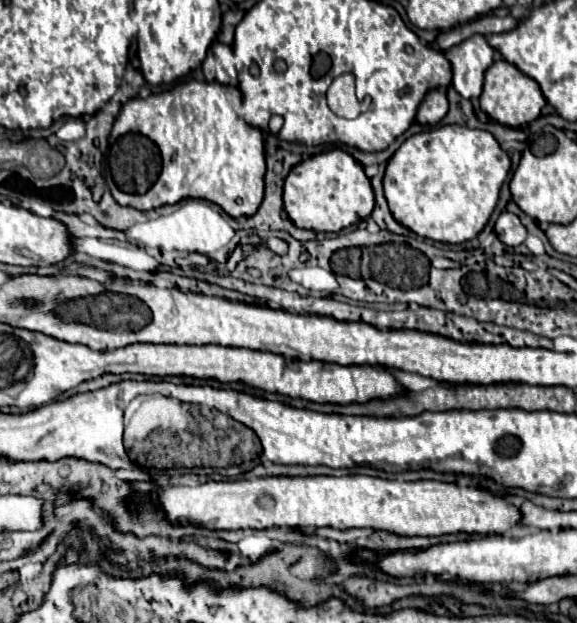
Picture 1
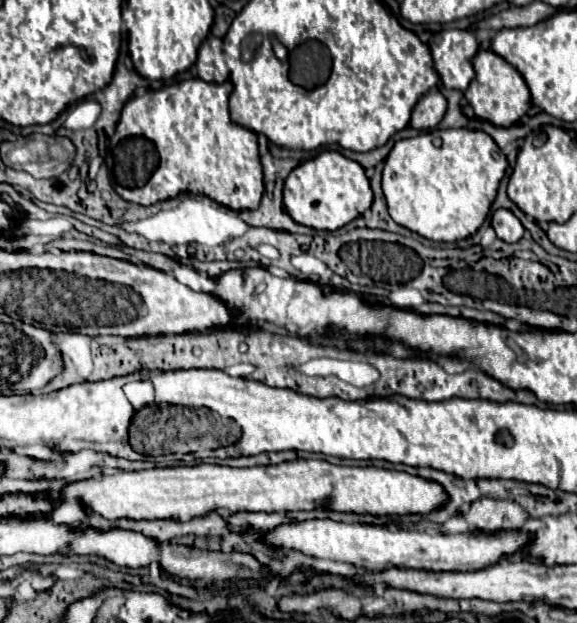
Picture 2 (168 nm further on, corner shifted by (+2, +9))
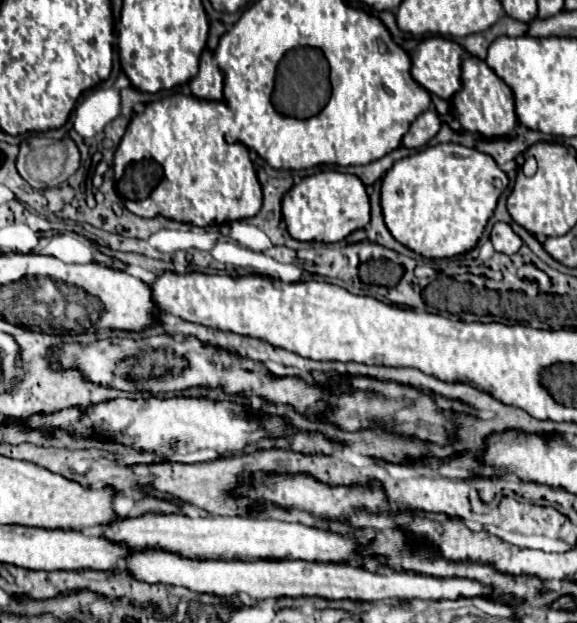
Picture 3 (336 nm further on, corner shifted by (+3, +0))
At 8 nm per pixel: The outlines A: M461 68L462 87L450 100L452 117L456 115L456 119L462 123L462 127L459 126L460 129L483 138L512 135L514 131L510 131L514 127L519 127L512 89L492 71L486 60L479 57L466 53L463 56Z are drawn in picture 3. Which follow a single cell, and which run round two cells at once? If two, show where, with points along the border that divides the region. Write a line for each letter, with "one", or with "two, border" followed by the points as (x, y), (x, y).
A: one

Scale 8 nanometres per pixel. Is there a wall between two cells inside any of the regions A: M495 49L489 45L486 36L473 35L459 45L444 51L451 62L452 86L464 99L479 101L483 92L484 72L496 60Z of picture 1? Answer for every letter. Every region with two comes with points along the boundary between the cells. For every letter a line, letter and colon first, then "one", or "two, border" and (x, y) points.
A: one

